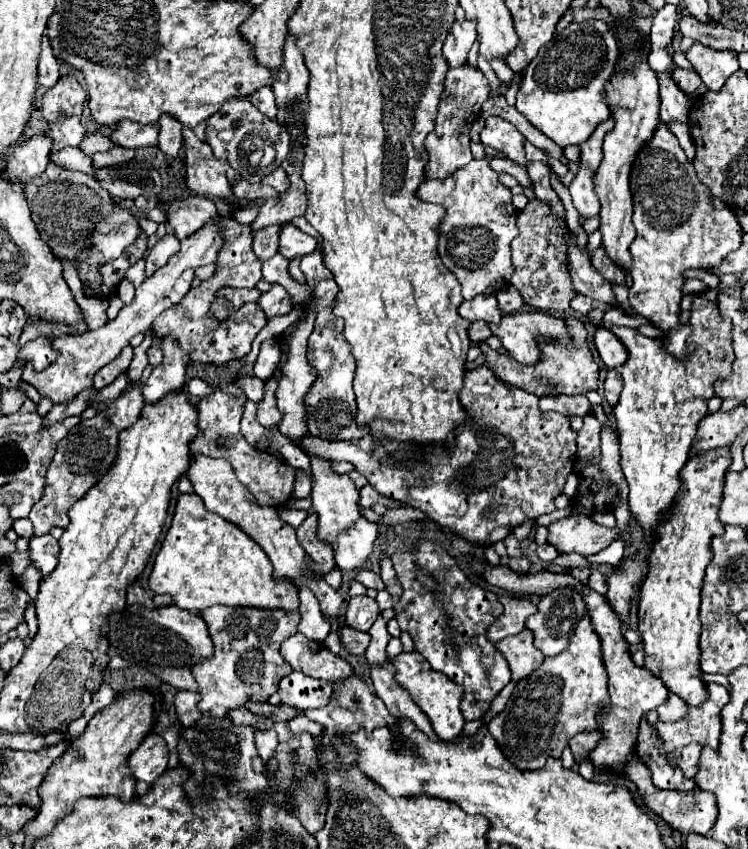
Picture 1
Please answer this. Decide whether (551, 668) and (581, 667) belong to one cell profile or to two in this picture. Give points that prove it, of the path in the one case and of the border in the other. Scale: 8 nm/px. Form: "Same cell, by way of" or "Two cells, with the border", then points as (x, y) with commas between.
Same cell, by way of (567, 668)

